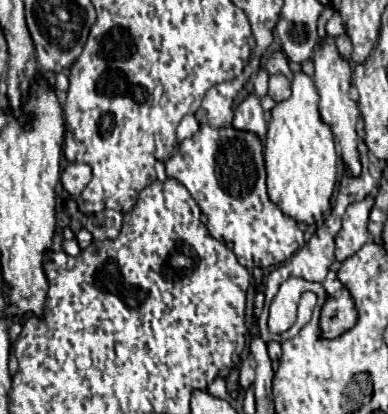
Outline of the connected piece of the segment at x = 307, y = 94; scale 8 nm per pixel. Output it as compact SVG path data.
M304 72L294 74L292 96L284 102L278 102L272 110L264 144L264 160L268 196L284 216L298 220L298 224L312 226L324 216L324 212L330 210L338 156L330 126L320 120L316 86Z

